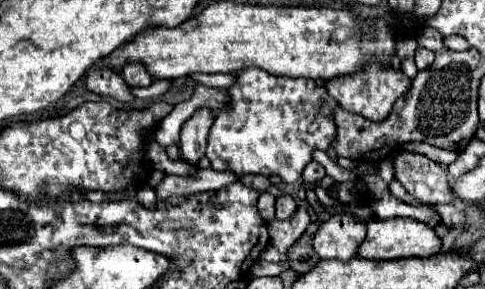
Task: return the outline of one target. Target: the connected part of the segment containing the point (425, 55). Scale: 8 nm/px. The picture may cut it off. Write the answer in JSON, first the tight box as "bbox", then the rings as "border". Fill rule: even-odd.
{"bbox":[415,47,435,69],"border":[[[419,47],[419,49],[415,51],[415,63],[417,63],[417,69],[427,69],[427,67],[433,63],[433,59],[435,59],[433,51],[429,51],[429,49],[425,49],[425,47]]]}

